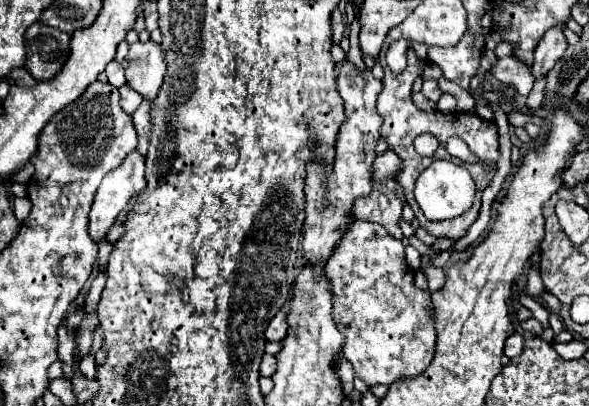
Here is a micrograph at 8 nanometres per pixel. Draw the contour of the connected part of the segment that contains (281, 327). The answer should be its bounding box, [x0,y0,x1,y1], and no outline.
[265,309,289,341]

